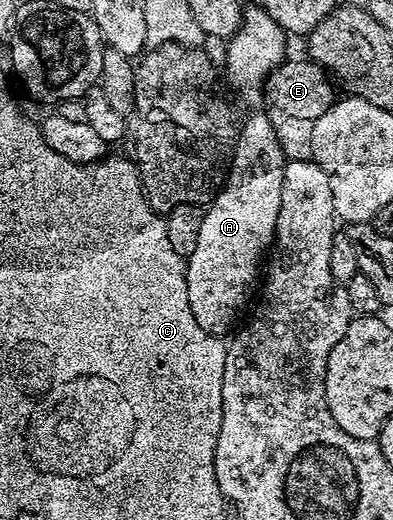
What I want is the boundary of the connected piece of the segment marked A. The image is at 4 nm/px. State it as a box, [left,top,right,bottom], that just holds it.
[185,112,287,338]

